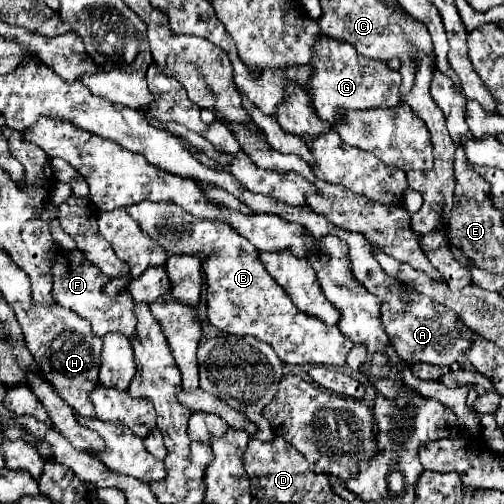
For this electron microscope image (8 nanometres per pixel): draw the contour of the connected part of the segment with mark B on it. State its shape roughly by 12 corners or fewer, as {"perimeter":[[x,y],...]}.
{"perimeter":[[174,203],[126,211],[168,253],[204,253],[208,321],[284,363],[354,343],[298,311],[252,243]]}

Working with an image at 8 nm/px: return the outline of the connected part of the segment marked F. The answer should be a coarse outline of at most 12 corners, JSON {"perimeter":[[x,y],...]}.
{"perimeter":[[80,249],[54,261],[54,301],[92,323],[94,335],[134,335],[130,293],[110,277]]}

